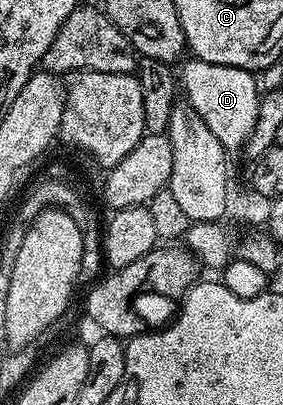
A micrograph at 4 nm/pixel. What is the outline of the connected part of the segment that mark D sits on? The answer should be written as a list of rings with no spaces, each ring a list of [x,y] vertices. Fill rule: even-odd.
[[[196,57],[186,59],[180,68],[179,82],[182,91],[184,88],[187,94],[188,105],[205,120],[206,126],[223,147],[229,152],[240,151],[252,134],[259,111],[261,90],[257,88],[254,73],[231,65],[209,64]]]

